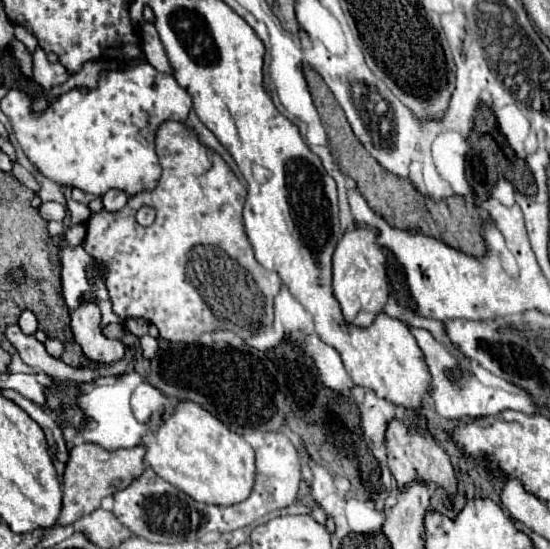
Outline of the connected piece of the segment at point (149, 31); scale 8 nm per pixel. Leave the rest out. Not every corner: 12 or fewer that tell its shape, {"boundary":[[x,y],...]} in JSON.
{"boundary":[[142,24],[140,38],[146,60],[164,74],[172,74],[154,24]]}

